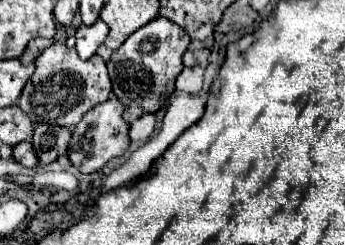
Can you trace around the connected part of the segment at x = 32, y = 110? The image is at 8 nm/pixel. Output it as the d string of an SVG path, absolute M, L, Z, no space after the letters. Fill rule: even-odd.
M55 42L53 46L43 50L33 60L33 64L35 72L27 80L19 98L19 108L31 118L33 124L65 126L73 130L81 122L85 112L109 98L111 80L103 58L97 54L91 60L81 60L75 50L69 50L65 44Z

